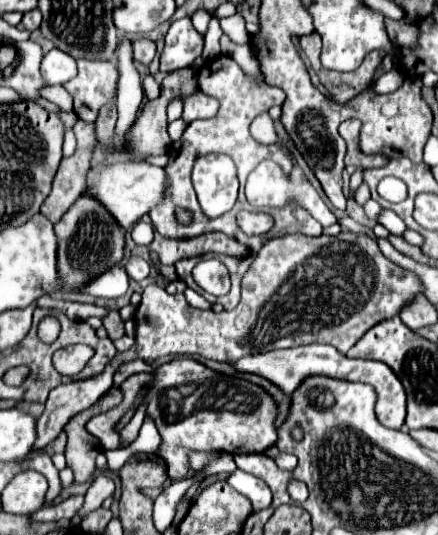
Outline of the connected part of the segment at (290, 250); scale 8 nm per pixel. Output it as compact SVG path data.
M290 234L272 238L264 244L256 260L252 262L250 270L242 278L242 300L234 310L226 312L214 312L214 310L198 310L192 308L184 294L168 294L158 284L148 284L142 292L142 302L138 304L138 320L134 312L134 324L136 324L136 342L130 350L118 352L112 362L108 362L106 370L96 374L96 378L84 378L68 384L56 386L48 400L46 410L36 422L36 446L32 450L42 450L46 444L58 438L64 424L76 416L78 412L90 408L96 404L110 388L112 388L112 376L114 372L130 362L130 360L156 360L160 356L168 354L198 354L210 360L220 362L234 362L248 354L260 354L276 348L294 348L304 344L332 344L342 354L346 354L366 330L370 330L376 322L382 322L390 316L396 316L402 306L406 306L416 294L422 292L422 286L416 278L416 274L396 266L384 254L380 252L374 238L368 238L366 234L338 234L338 236L304 236L304 234Z

